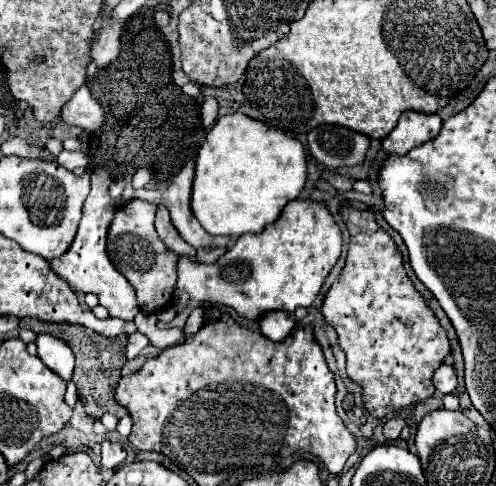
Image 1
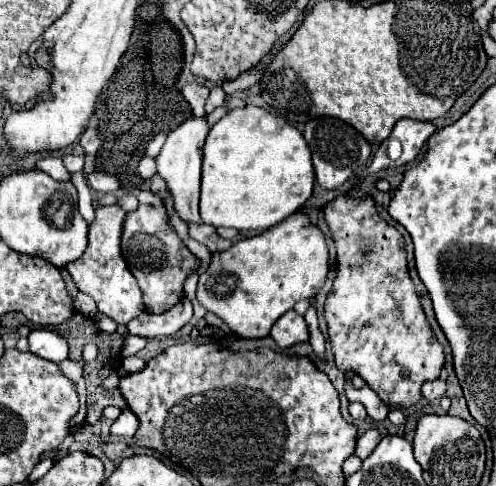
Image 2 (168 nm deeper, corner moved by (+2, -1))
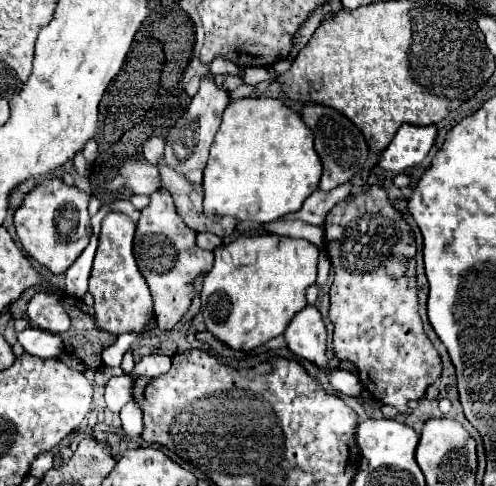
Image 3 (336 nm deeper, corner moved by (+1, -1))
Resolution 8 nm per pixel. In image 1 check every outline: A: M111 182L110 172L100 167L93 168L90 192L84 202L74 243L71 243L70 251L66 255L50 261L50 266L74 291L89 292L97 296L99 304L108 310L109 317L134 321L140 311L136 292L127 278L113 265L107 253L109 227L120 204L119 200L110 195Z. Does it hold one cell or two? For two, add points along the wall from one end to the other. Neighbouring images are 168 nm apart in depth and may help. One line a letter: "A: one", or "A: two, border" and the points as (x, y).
A: one

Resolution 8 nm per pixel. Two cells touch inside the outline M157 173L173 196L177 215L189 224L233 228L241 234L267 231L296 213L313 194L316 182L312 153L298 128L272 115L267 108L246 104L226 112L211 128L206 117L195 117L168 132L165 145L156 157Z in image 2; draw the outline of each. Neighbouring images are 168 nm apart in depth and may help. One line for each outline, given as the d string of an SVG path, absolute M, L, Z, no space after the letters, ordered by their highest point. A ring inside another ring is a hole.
M246 104L226 112L211 128L203 146L200 201L202 224L233 228L241 234L267 231L296 213L313 194L316 182L312 153L298 128L272 115L267 108Z
M195 117L177 126L174 131L168 132L165 145L156 157L157 173L165 181L168 190L173 196L173 207L177 215L188 226L202 224L200 210L200 180L202 177L203 146L210 131L206 117Z

